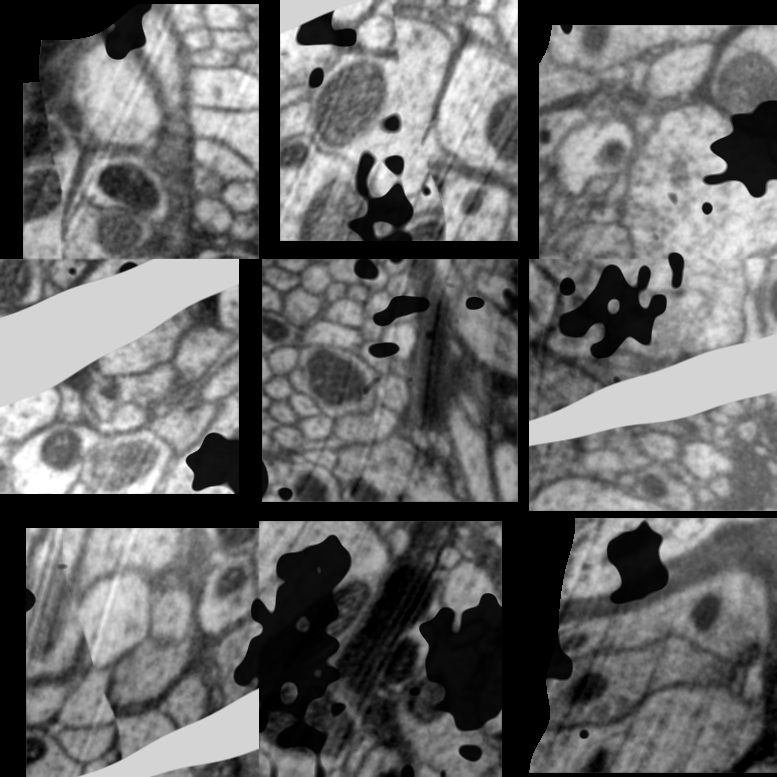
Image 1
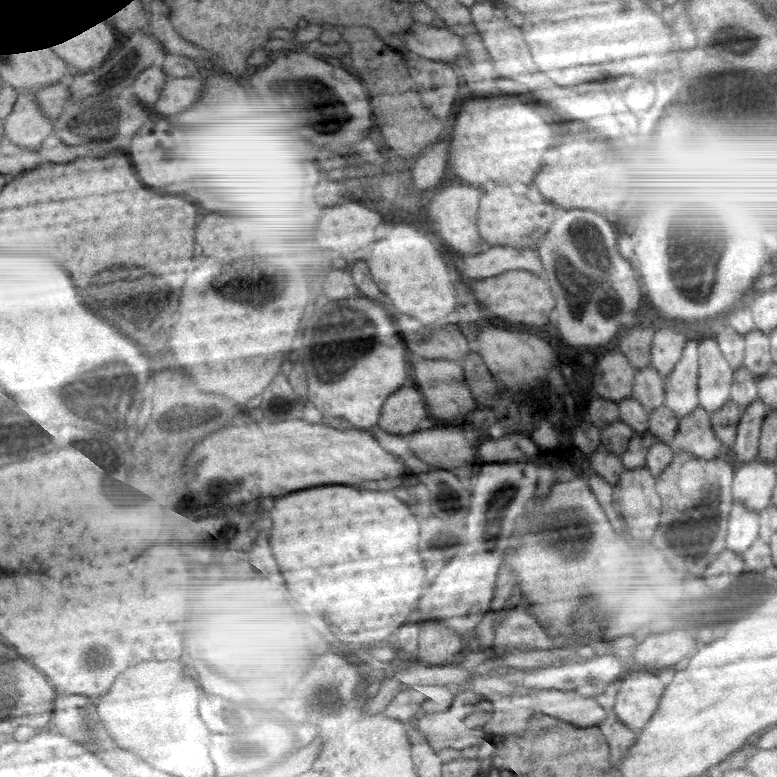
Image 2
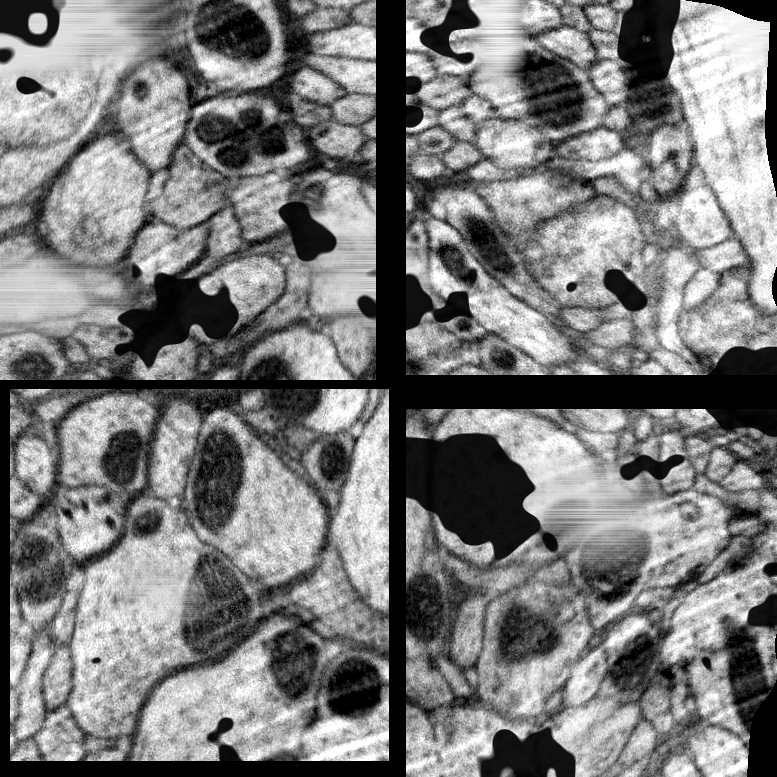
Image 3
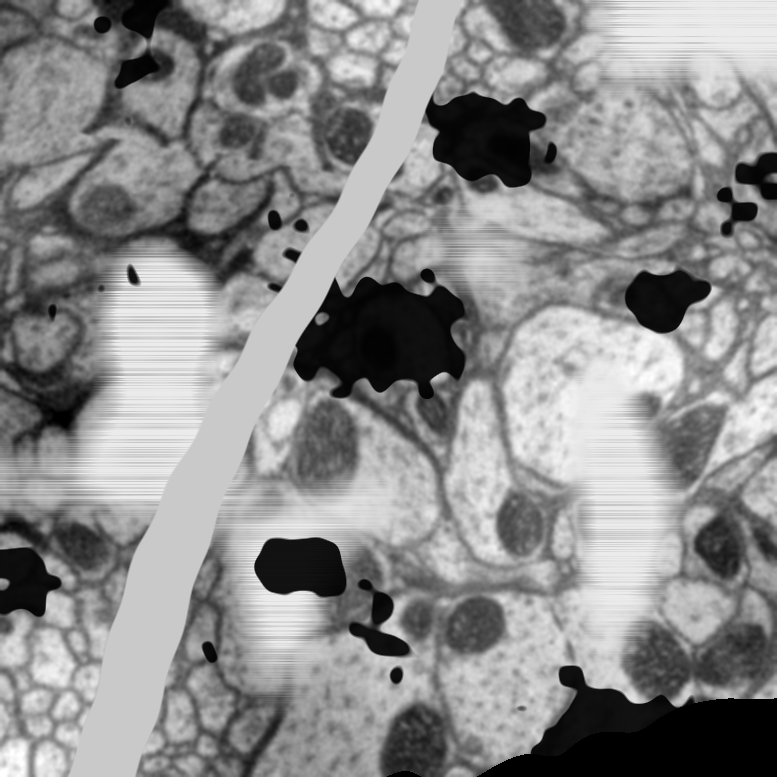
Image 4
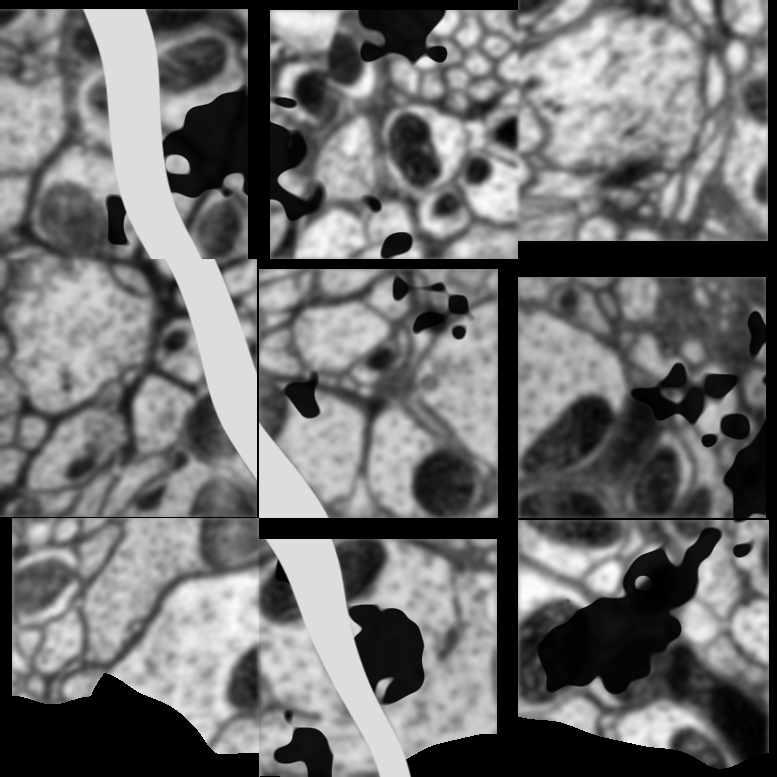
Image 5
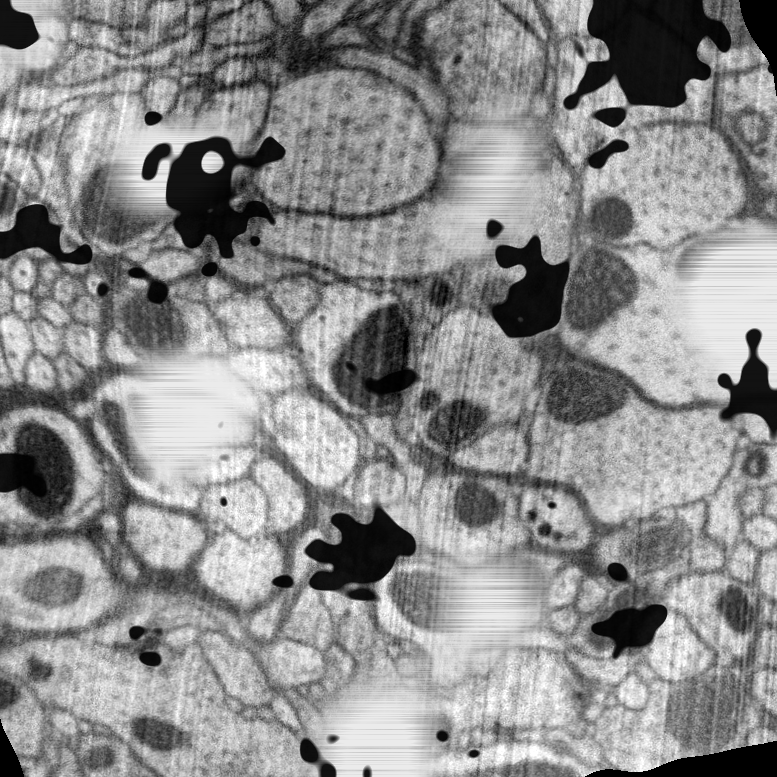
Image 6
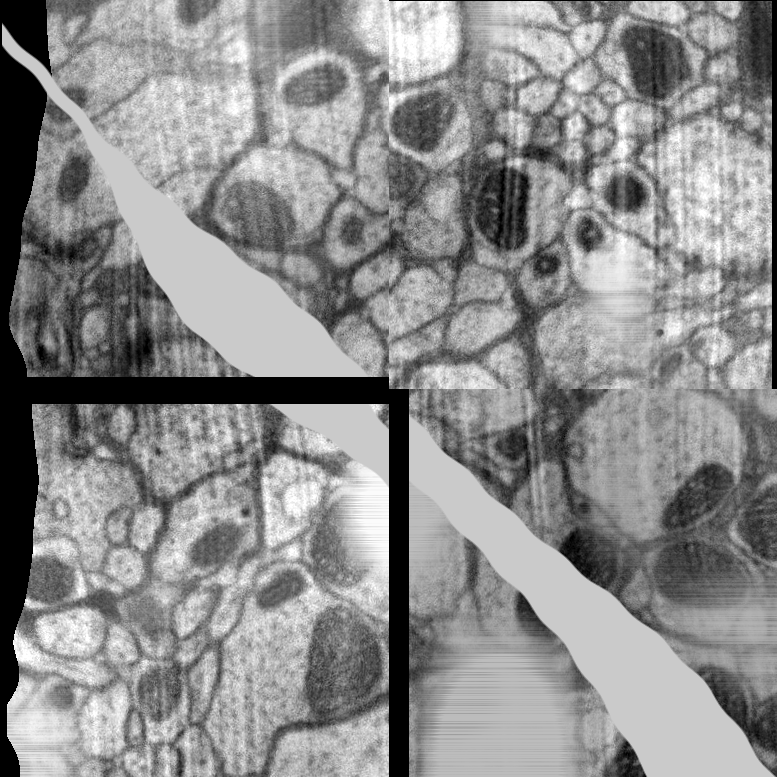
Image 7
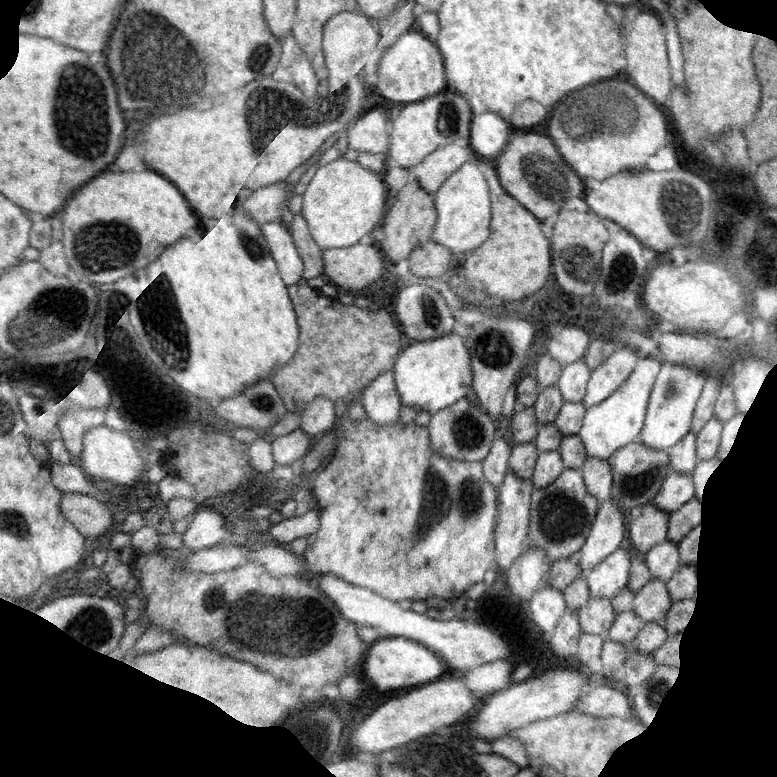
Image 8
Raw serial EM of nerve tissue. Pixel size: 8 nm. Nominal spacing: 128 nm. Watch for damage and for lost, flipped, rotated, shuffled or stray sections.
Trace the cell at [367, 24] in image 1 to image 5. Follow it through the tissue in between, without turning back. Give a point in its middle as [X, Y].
[280, 363]

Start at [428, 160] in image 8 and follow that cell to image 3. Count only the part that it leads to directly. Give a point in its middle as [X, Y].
[288, 309]

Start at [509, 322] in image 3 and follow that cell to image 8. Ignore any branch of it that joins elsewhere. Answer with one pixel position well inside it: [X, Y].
[426, 376]

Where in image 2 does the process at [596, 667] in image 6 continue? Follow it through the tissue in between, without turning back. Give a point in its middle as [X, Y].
[128, 18]

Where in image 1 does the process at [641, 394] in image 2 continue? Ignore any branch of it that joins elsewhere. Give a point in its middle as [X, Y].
[245, 198]

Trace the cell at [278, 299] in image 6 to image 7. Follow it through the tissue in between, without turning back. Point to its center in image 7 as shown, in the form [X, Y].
[508, 359]

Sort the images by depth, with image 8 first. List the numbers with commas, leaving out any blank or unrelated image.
8, 1, 5, 7, 4, 3, 2, 6

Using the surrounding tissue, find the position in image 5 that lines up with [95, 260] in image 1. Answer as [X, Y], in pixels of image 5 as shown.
[35, 444]

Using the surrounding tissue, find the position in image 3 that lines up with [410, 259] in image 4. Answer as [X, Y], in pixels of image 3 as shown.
[321, 302]

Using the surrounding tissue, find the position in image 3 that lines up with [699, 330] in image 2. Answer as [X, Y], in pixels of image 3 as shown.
[312, 48]

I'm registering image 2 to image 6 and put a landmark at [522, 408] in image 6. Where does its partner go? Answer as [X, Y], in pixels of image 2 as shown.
[195, 287]

